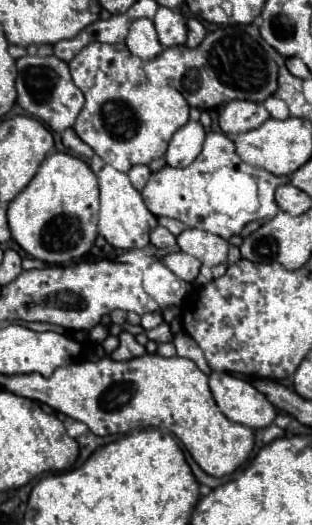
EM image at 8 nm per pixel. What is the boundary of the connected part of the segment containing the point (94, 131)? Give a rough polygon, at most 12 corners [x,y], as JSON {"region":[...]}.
{"region":[[125,44],[69,62],[75,132],[119,172],[161,158],[189,120]]}

